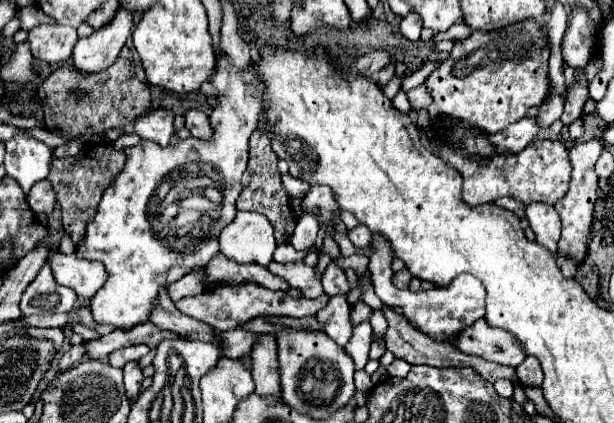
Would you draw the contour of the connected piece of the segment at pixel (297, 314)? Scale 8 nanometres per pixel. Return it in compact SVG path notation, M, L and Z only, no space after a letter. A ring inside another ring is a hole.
M244 282L244 284L220 284L220 286L212 286L208 290L204 290L198 296L186 296L182 300L176 302L176 308L182 314L188 314L196 320L202 320L210 326L214 326L220 332L226 330L234 330L234 328L242 328L246 322L250 322L252 318L258 316L294 316L294 318L302 318L302 316L314 316L320 308L324 308L328 302L328 296L322 294L320 298L292 298L288 296L288 292L272 292L268 288L260 288L258 284L252 282Z

